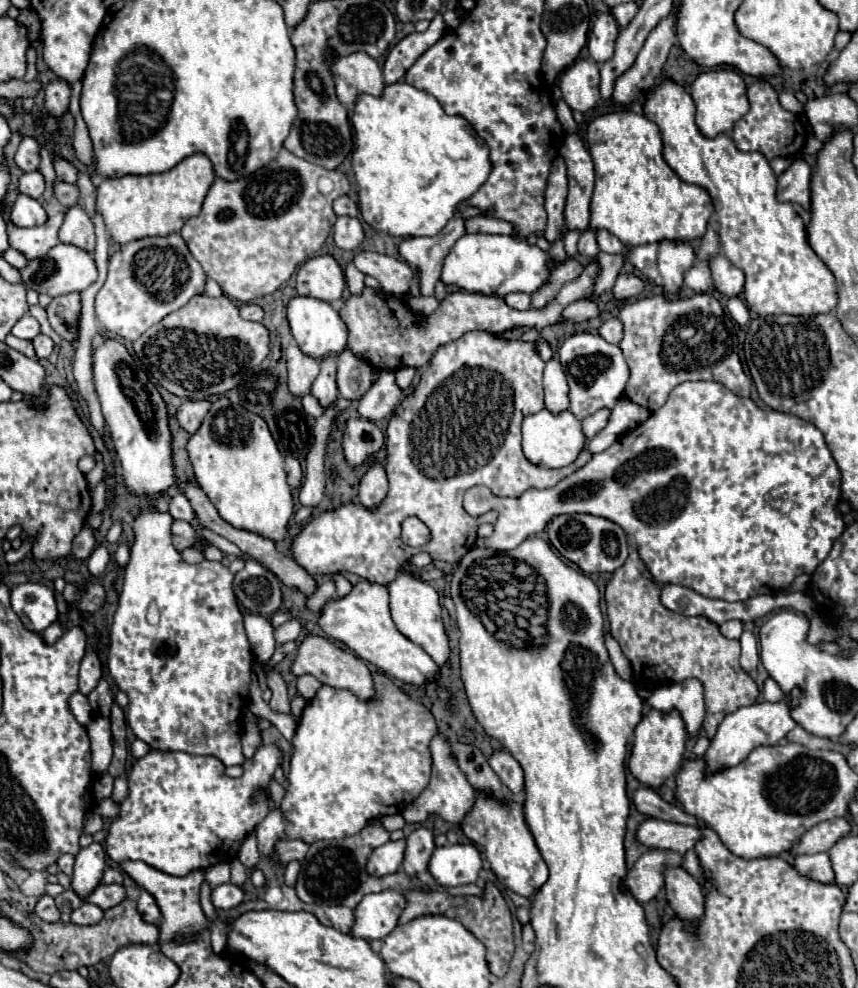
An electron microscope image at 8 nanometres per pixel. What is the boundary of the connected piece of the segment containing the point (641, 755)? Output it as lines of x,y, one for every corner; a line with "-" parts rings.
649,711
635,729
633,749
631,749
631,757
629,757
629,771
643,785
659,789
669,777
673,777
681,769
685,741
687,741
687,731
685,731
685,725
677,711
673,711
673,713

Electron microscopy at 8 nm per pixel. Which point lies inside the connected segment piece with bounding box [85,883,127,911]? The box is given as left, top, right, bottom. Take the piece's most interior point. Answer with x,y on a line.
106,896

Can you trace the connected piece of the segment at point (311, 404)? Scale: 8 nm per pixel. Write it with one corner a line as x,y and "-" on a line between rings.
309,395
309,397
303,399
303,409
305,409
311,417
321,417
321,415
323,415
323,409
321,409
319,401
317,401
313,395

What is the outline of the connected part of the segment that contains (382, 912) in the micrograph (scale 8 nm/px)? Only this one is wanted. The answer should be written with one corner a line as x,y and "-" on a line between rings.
387,889
363,897
361,905
355,909
355,925
351,933
355,937
365,937
367,941
383,939
395,929
405,906
404,895
396,890

